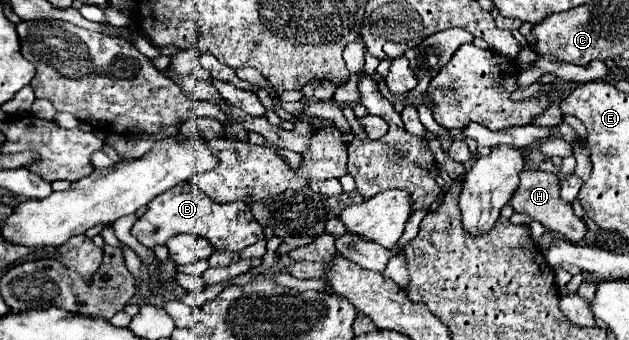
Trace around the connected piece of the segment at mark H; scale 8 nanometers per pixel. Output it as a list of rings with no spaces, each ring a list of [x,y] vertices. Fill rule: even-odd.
[[[536,169],[522,171],[520,173],[520,185],[510,199],[510,205],[516,213],[528,215],[530,219],[542,223],[546,231],[556,233],[556,235],[572,241],[572,243],[578,243],[586,235],[586,223],[574,215],[570,203],[564,203],[560,199],[560,181],[554,173],[544,173],[544,171],[536,171]]]

